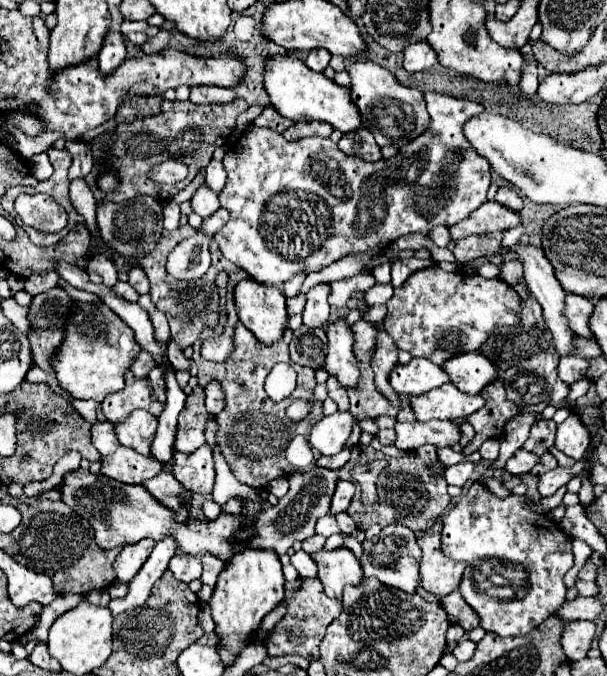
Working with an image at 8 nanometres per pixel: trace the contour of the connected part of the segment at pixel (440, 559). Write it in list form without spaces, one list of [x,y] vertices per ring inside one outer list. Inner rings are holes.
[[[424,534],[418,538],[418,544],[424,552],[424,558],[420,562],[422,588],[440,598],[458,590],[466,566],[464,562],[454,562],[440,550],[440,534]]]

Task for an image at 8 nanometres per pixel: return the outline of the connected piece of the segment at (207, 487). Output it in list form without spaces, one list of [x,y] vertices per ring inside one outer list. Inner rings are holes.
[[[200,446],[200,450],[192,454],[174,454],[174,476],[192,492],[210,496],[214,488],[214,458],[210,446]]]

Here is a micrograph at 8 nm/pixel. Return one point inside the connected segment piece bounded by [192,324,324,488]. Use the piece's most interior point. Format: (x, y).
(253, 433)

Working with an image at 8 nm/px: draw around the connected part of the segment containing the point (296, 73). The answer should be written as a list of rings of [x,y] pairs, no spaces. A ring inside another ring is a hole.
[[[276,56],[268,62],[264,72],[264,86],[272,100],[272,106],[286,118],[294,122],[312,122],[322,120],[332,124],[342,134],[348,134],[352,130],[358,130],[362,126],[360,110],[356,110],[356,104],[352,104],[350,88],[336,84],[334,80],[326,78],[320,72],[310,70],[302,60],[290,58],[290,56]]]

